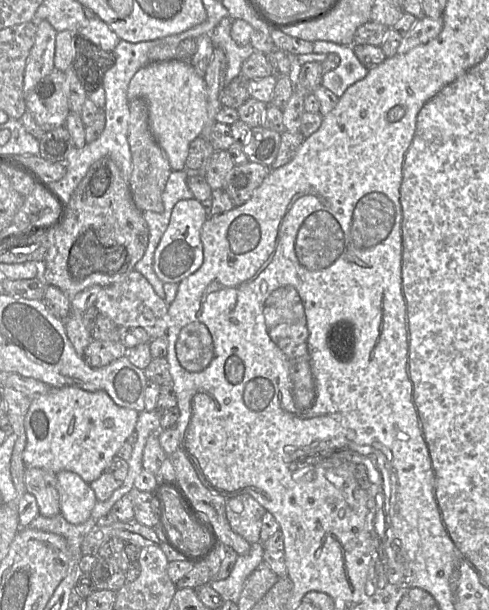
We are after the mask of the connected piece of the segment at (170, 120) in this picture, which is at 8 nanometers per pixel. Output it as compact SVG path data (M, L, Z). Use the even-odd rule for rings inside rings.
M189 60L150 62L130 81L128 100L143 99L148 107L151 132L173 171L185 170L190 143L202 133L207 119L207 86Z

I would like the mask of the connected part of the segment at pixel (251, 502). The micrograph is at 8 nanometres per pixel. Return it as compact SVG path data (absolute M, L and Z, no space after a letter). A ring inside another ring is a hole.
M241 494L226 501L226 517L232 530L248 543L260 541L262 518L267 510L252 496Z

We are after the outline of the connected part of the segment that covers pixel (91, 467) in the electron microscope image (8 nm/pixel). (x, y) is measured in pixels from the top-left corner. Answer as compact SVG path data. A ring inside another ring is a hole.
M74 386L51 388L45 394L31 398L25 417L26 445L23 462L26 468L40 468L55 474L62 470L78 474L90 484L100 477L116 456L126 439L135 431L139 412L120 407L103 390L86 391Z

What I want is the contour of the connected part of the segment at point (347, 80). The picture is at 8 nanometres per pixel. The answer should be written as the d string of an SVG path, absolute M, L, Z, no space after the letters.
M327 41L313 43L312 53L336 54L340 57L339 65L322 75L321 85L340 98L346 89L363 79L368 70L360 63L353 52L352 46L344 46Z

